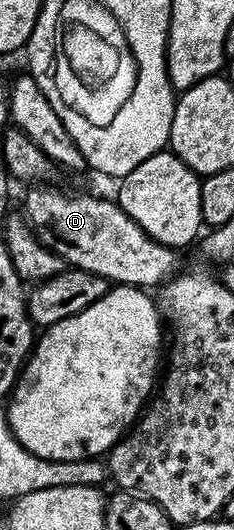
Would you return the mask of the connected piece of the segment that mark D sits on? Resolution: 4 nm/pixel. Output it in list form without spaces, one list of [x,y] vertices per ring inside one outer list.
[[[53,184],[38,185],[33,188],[38,190],[33,190],[26,196],[23,217],[33,227],[33,232],[40,238],[41,243],[49,250],[54,250],[70,267],[95,272],[108,278],[113,284],[138,288],[160,287],[178,273],[178,251],[147,236],[147,232],[143,232],[143,228],[139,228],[139,224],[135,224],[135,220],[131,220],[131,216],[127,216],[127,212],[123,212],[116,201],[92,198],[89,194],[64,194],[63,191],[49,185]]]

